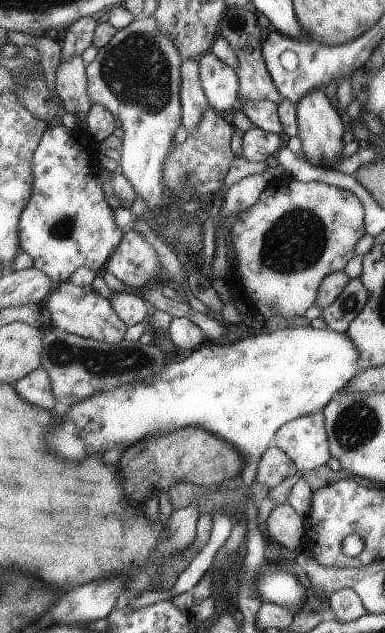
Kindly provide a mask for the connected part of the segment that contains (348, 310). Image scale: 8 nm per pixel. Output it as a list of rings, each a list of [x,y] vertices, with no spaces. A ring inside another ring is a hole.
[[[350,278],[338,297],[322,309],[321,317],[329,330],[345,333],[352,320],[368,301],[367,289],[360,278]]]

